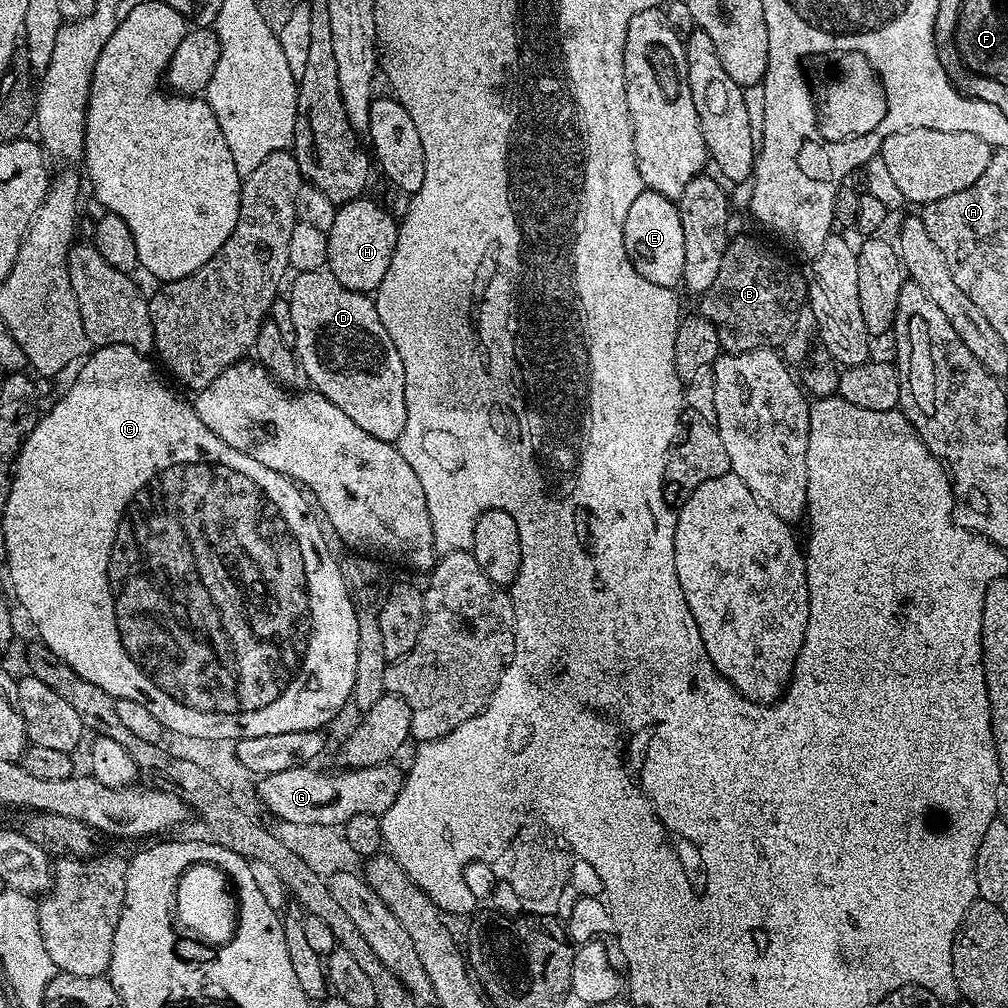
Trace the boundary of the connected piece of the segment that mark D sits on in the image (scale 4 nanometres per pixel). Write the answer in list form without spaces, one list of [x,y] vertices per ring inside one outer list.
[[[327,270],[302,272],[292,284],[292,296],[287,297],[290,318],[294,318],[294,351],[300,361],[300,371],[315,391],[321,392],[338,410],[354,421],[354,426],[366,430],[379,440],[399,441],[406,426],[406,374],[402,370],[402,358],[378,318],[375,299],[371,295],[346,290],[338,278]]]

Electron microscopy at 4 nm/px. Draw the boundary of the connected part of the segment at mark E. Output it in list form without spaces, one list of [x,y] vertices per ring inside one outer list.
[[[647,190],[640,194],[626,214],[624,245],[634,270],[642,274],[646,282],[654,282],[654,286],[675,289],[681,283],[686,260],[686,245],[682,239],[682,218],[677,201],[671,196]]]

